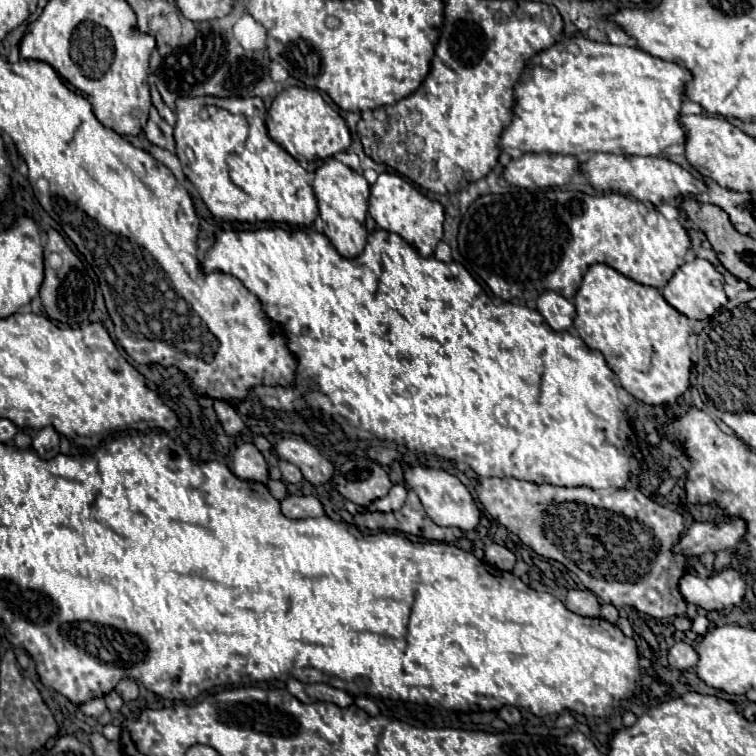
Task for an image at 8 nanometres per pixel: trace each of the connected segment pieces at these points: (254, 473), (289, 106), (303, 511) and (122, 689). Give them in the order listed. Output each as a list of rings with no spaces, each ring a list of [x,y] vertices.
[[[243,443],[235,450],[233,473],[245,481],[267,483],[267,463],[253,443]]]
[[[291,87],[289,91],[279,93],[265,115],[265,125],[269,137],[299,163],[325,161],[351,144],[351,133],[345,120],[325,103],[325,99],[315,89]]]
[[[289,495],[281,501],[281,511],[289,519],[305,519],[305,517],[323,517],[325,509],[321,501],[313,495]]]
[[[121,679],[119,685],[115,687],[115,691],[123,697],[123,701],[133,701],[133,699],[137,699],[137,695],[139,695],[137,683],[131,681],[131,679]]]

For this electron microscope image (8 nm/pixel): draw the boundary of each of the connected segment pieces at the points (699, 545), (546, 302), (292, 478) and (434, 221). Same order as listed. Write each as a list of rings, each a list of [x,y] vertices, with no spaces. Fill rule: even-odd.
[[[725,517],[719,523],[697,521],[675,545],[677,553],[687,557],[701,557],[707,551],[735,549],[747,533],[747,521],[739,517]]]
[[[545,291],[537,299],[537,311],[555,331],[567,331],[575,319],[575,305],[555,291]]]
[[[285,459],[279,461],[279,469],[281,469],[281,473],[283,473],[283,481],[287,481],[287,483],[299,483],[299,481],[303,479],[301,471],[299,471],[293,463],[289,463],[289,461],[285,461]]]
[[[381,173],[377,183],[371,185],[371,197],[369,197],[369,215],[375,219],[375,223],[391,233],[401,235],[421,257],[431,257],[437,243],[443,237],[443,207],[439,201],[427,199],[423,193],[419,193],[413,185],[409,185],[405,179],[401,179],[395,173]]]

